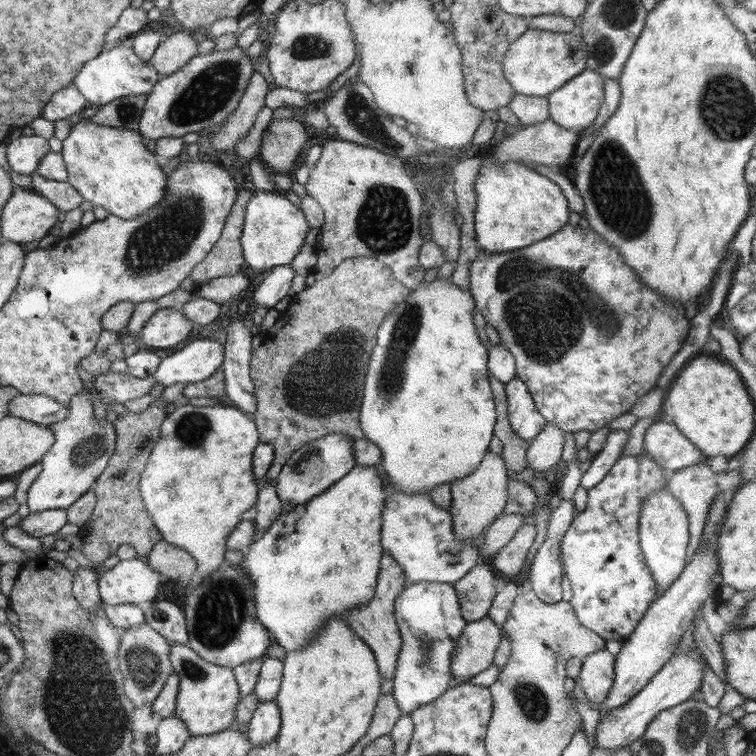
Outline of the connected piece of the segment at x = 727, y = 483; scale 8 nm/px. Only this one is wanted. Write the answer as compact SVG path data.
M698 463L686 468L681 468L669 473L668 484L666 488L680 501L688 515L689 522L689 546L687 550L687 562L700 544L700 539L704 530L704 525L710 510L710 505L714 497L719 493L730 493L737 489L741 484L743 476L740 469L725 470L717 474L710 469L708 463Z

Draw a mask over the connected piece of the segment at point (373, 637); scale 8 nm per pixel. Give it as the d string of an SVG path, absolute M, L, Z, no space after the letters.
M383 553L380 560L380 571L376 592L369 604L348 611L344 620L374 653L378 670L386 680L393 680L396 672L397 658L402 648L402 637L395 622L394 603L396 598L405 590L408 585L404 570L392 559L390 553Z

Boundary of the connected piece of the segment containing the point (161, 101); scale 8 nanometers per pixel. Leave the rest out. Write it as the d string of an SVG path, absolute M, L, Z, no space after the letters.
M233 46L230 50L213 49L210 54L197 54L179 71L162 77L152 88L145 100L137 132L144 139L158 141L160 138L184 137L188 133L198 133L205 128L221 124L235 112L254 72L253 62L248 57L246 48Z

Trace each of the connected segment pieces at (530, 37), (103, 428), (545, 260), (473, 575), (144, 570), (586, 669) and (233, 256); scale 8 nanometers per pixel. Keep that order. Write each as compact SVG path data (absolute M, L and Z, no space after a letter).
M527 29L510 43L503 60L503 74L515 94L547 98L568 80L580 75L587 68L588 58L587 44L577 31L561 33Z
M85 389L75 394L68 406L64 420L47 425L54 433L54 444L42 457L42 471L32 482L27 492L30 513L43 510L67 508L76 502L88 489L93 488L95 480L108 466L116 446L115 425L108 421L98 423L94 420L92 395Z
M564 225L558 232L551 234L548 238L544 240L540 240L527 246L525 248L520 249L512 249L508 252L493 252L492 254L488 254L485 250L478 250L479 255L477 259L474 260L473 265L470 267L470 288L471 295L475 300L477 312L480 312L482 316L484 316L487 324L493 326L499 334L501 344L504 345L509 352L514 356L515 359L515 376L522 380L524 384L528 387L532 398L534 399L536 408L540 411L540 414L545 417L548 423L561 428L565 432L575 433L579 430L588 430L590 433L602 428L603 426L607 426L614 418L620 416L621 414L628 413L631 406L641 397L644 396L648 391L651 391L656 387L657 380L660 378L660 375L663 373L663 370L668 366L668 363L672 361L674 354L677 354L682 345L684 344L685 338L687 337L689 331L689 320L684 315L684 312L676 312L676 304L672 304L672 302L666 302L660 294L656 294L652 288L648 288L646 284L642 284L640 282L640 278L634 274L634 270L632 267L629 267L628 264L624 262L623 256L618 252L617 248L611 247L596 231L593 230L592 227L580 227L580 225L572 226L572 225Z
M488 561L483 566L474 566L453 585L460 603L461 614L467 622L478 621L488 616L492 600L502 587L502 578Z
M134 558L133 560L122 560L112 568L104 570L99 574L99 595L104 605L132 604L145 607L155 600L158 589L162 588L165 580L152 571L152 568L143 558Z
M607 649L582 658L580 686L590 702L602 703L608 697L615 678L615 656Z
M242 189L238 193L218 242L206 255L206 258L190 273L189 278L195 282L196 286L213 278L232 276L240 272L240 266L245 262L240 239L245 210L250 198L252 198L250 189Z

